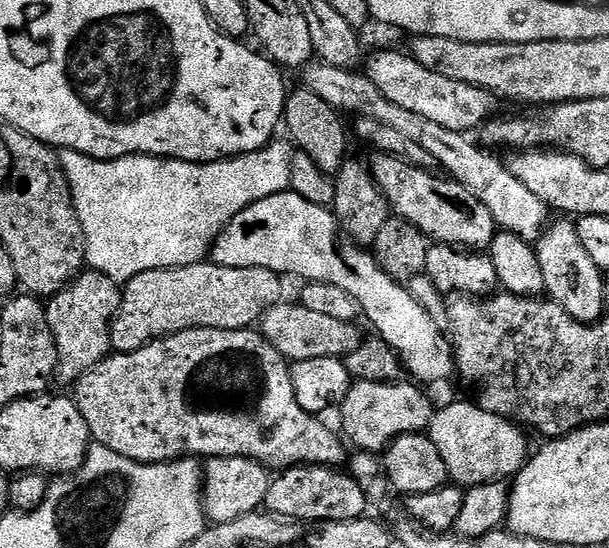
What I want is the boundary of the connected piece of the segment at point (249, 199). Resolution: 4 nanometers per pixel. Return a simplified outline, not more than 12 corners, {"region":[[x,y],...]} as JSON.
{"region":[[293,149],[213,164],[68,152],[87,267],[201,263]]}

